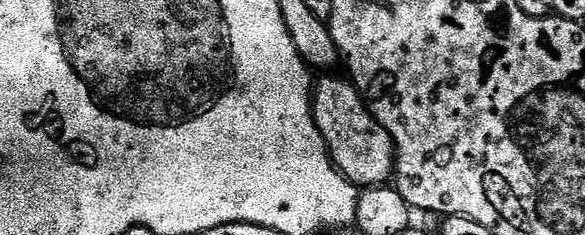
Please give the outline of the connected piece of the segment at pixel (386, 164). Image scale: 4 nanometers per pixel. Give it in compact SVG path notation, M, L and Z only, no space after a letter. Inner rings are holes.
M334 75L317 78L312 89L314 102L314 122L324 139L326 149L334 166L348 180L359 187L385 185L391 180L396 169L394 140L380 127L380 123L370 114L366 100L358 94L357 87L349 80L341 81Z

